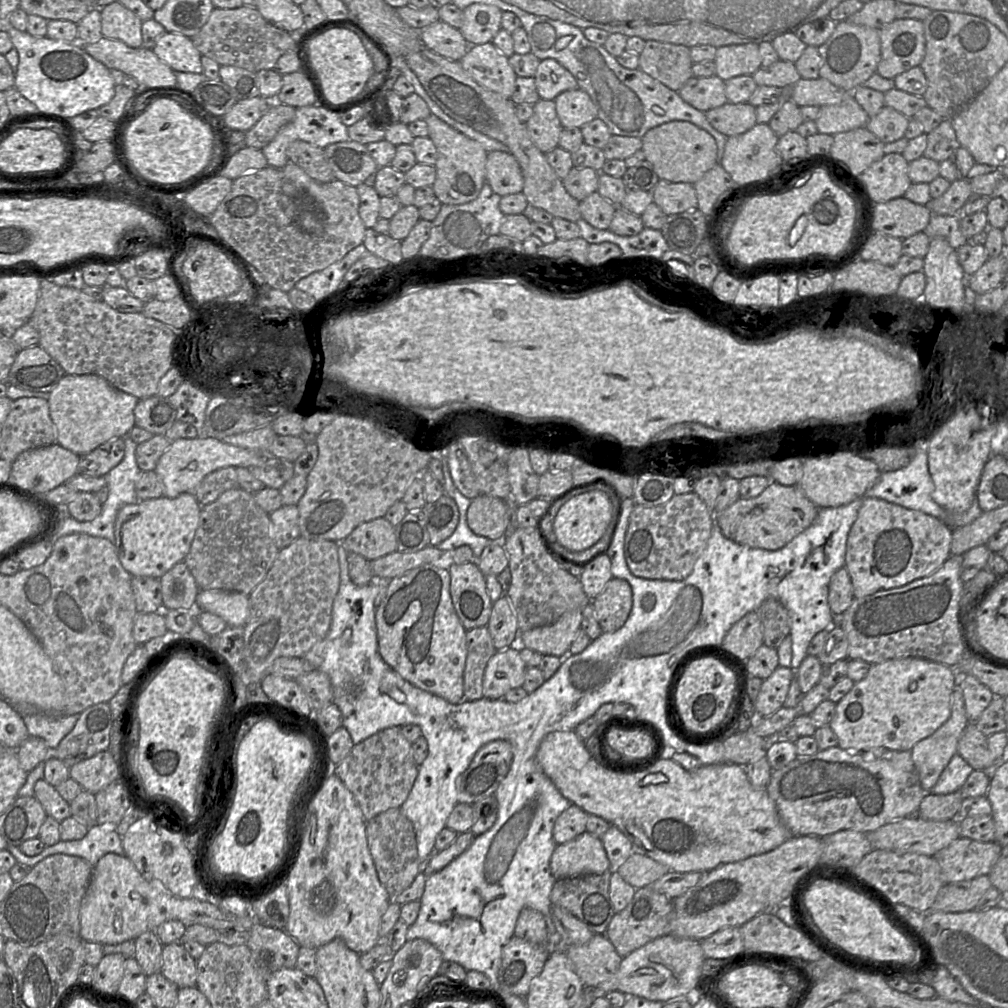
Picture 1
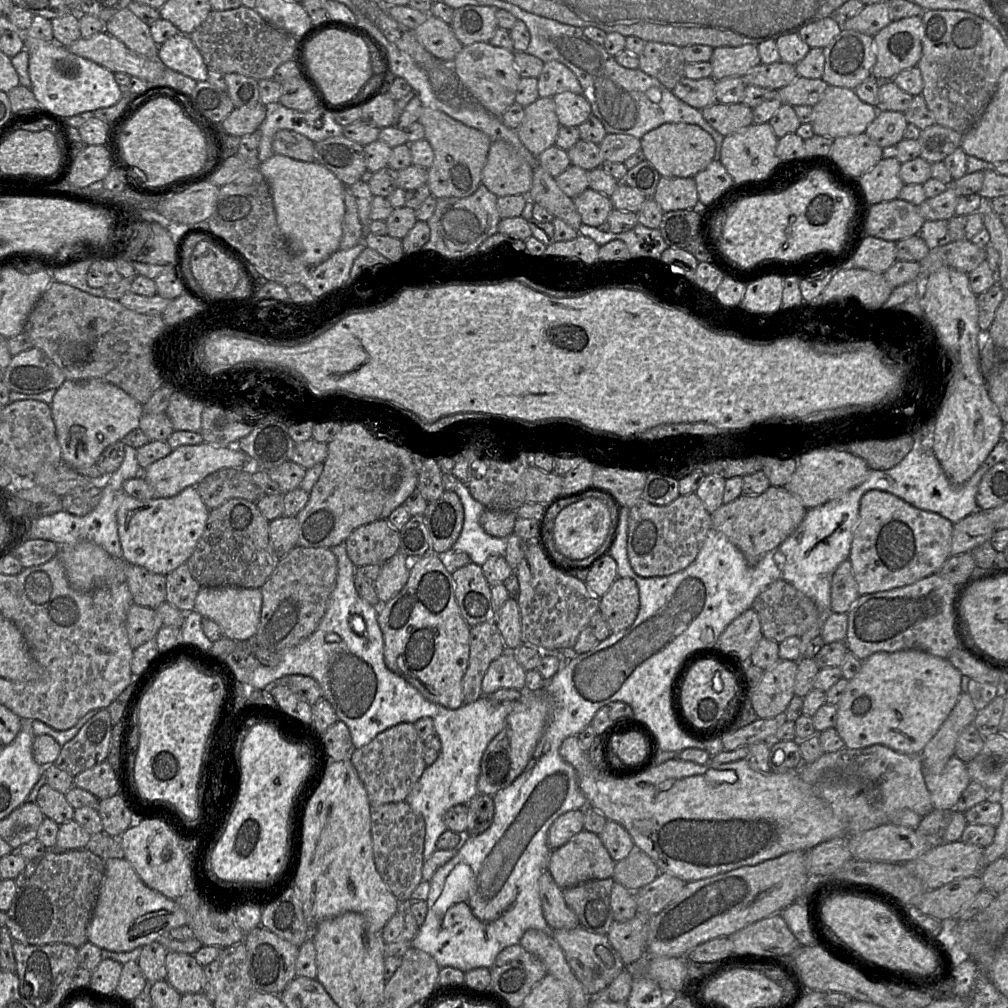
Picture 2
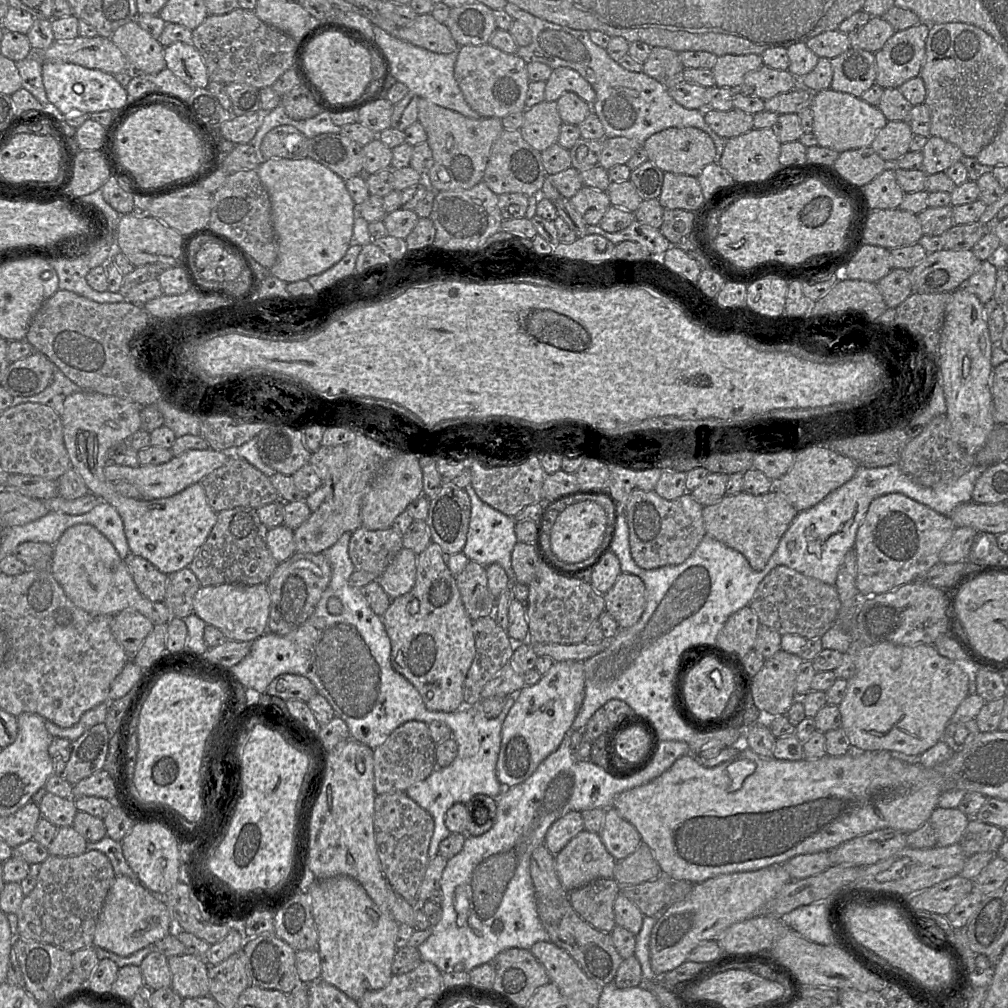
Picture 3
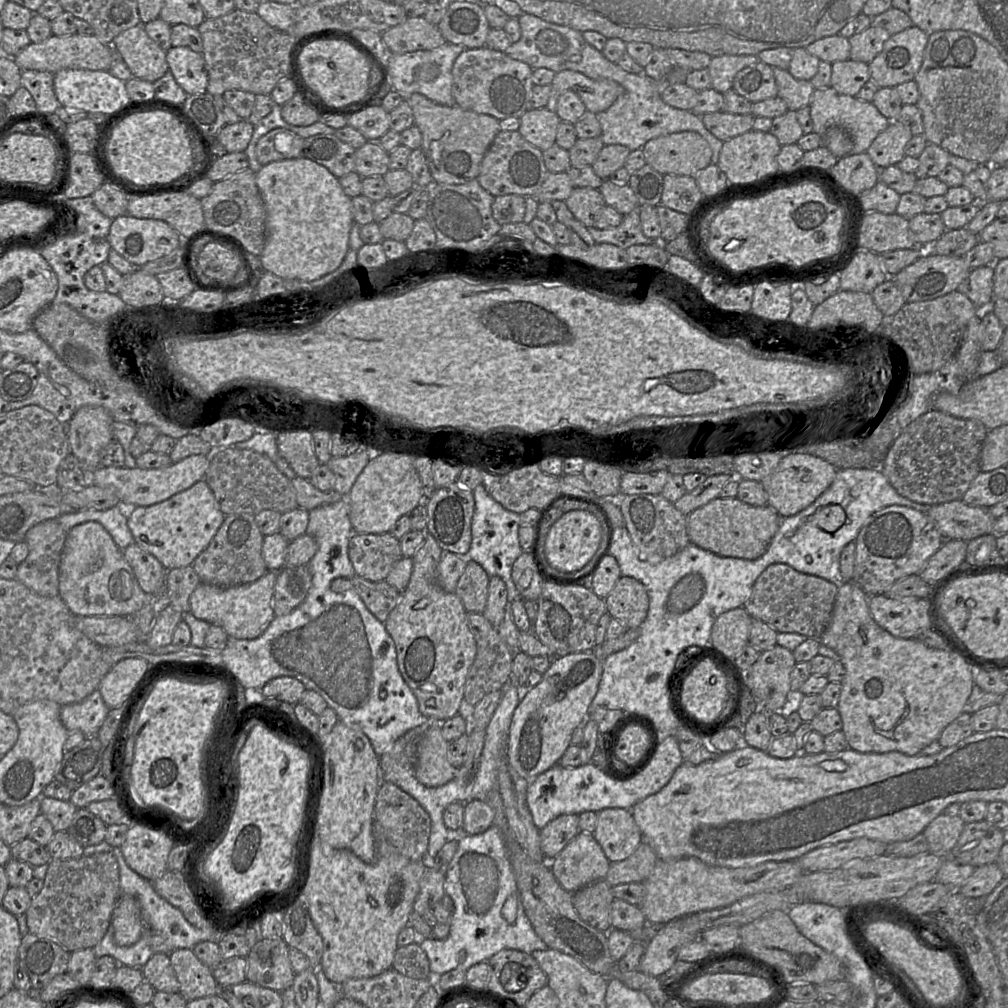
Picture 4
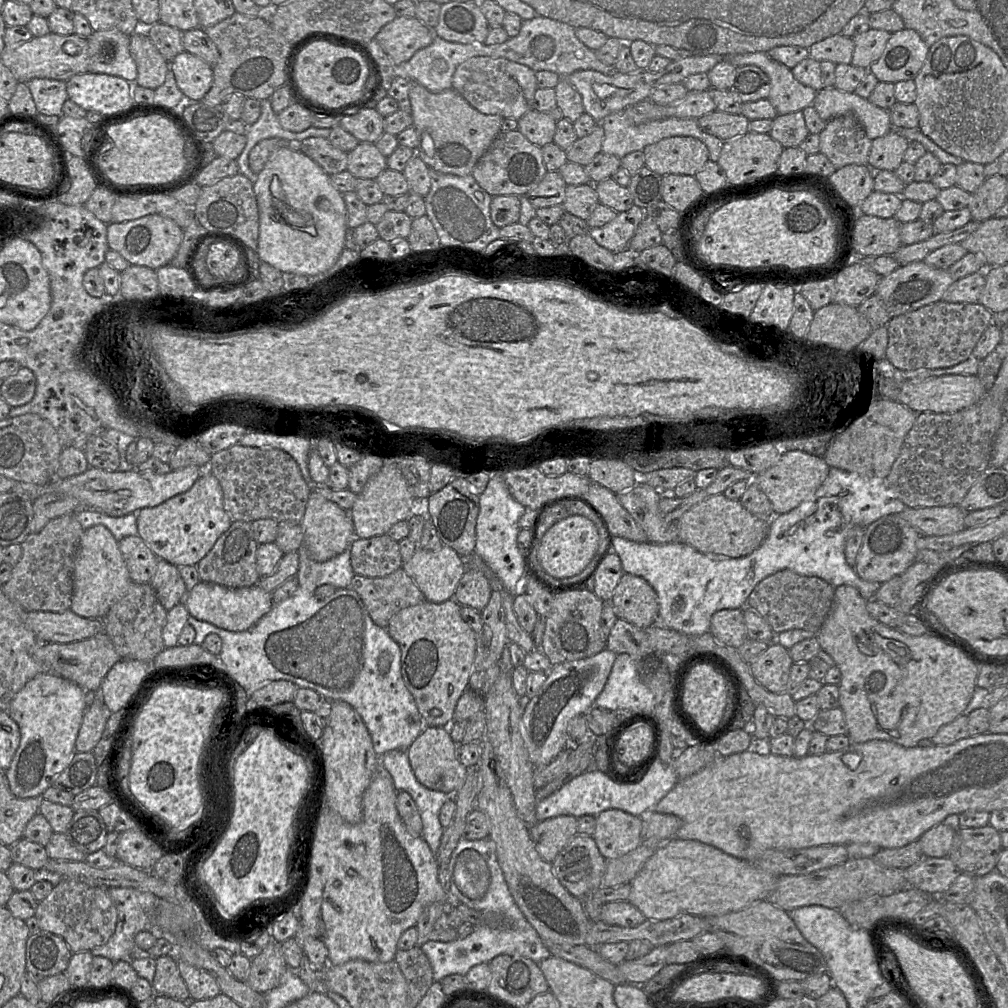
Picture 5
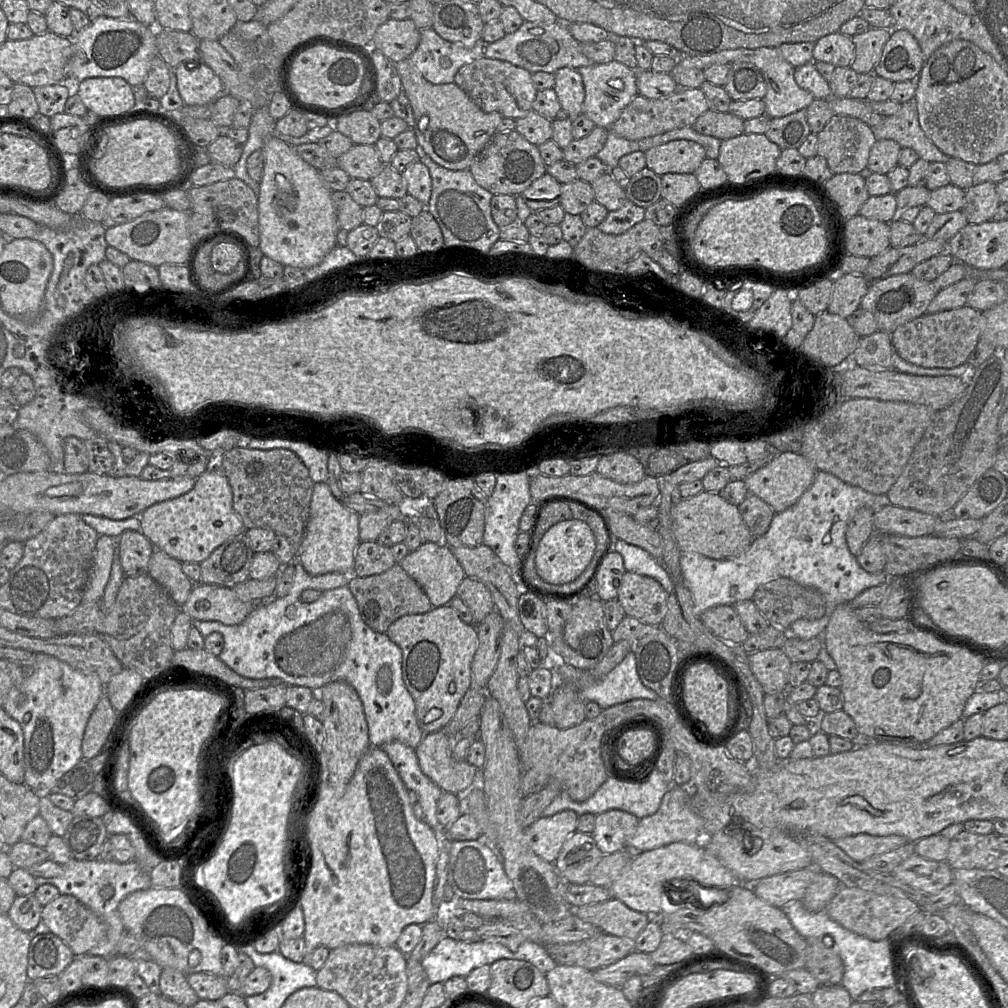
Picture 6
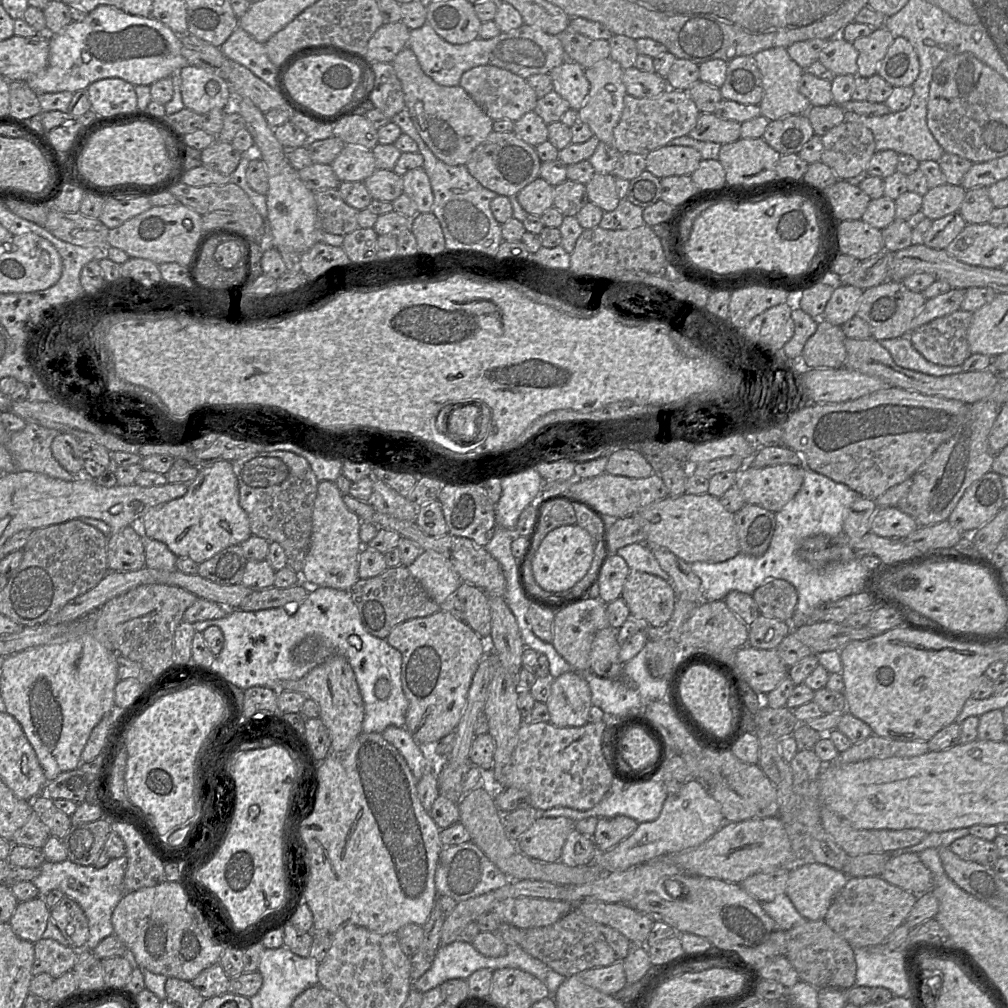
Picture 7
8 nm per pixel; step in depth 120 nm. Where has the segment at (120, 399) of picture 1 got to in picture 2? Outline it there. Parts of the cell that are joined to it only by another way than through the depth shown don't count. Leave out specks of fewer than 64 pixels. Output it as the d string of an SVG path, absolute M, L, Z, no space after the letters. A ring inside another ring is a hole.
M67 380L56 390L51 411L62 461L74 468L89 467L111 444L139 427L143 404L105 380Z

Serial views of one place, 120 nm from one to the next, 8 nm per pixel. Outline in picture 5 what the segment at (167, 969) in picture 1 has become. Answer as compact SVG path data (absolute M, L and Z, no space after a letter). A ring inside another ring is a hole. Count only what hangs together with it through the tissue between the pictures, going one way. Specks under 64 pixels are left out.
M178 960L177 965L192 1001L211 999L221 993L216 980L205 970L194 967L183 960Z

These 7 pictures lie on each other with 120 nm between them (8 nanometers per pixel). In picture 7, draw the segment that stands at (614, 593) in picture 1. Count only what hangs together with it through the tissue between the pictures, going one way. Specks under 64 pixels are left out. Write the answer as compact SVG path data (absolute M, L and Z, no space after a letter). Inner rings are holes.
M630 571L621 598L630 614L644 619L650 627L663 628L672 616L676 591L664 579L641 571Z

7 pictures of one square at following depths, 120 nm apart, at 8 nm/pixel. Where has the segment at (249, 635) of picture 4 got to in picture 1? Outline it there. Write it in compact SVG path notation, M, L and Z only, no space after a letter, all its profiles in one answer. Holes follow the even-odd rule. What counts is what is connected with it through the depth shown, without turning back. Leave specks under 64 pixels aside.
M200 590L196 603L203 611L220 616L228 626L245 626L250 616L249 595L225 590Z

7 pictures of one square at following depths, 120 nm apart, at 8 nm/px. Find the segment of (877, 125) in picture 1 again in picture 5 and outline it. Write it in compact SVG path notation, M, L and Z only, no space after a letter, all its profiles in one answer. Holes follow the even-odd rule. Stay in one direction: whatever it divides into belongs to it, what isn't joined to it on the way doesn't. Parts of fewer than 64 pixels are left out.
M889 131L887 134L872 140L871 149L867 159L868 166L873 170L873 181L874 181L874 171L889 170L894 171L902 162L904 153L909 145L909 141L898 134L896 131Z

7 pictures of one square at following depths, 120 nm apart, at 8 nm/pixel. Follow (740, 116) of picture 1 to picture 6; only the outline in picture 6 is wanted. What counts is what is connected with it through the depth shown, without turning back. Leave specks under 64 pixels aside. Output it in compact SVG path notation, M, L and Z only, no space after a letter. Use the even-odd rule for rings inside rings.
M707 110L696 119L692 127L702 135L727 140L744 133L744 121L730 112Z

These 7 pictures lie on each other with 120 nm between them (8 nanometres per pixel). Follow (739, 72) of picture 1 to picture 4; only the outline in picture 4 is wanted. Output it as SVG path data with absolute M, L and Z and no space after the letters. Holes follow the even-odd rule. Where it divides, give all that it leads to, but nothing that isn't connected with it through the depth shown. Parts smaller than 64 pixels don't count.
M723 55L712 57L708 65L711 88L720 93L732 89L735 75L743 68L757 63L756 55Z

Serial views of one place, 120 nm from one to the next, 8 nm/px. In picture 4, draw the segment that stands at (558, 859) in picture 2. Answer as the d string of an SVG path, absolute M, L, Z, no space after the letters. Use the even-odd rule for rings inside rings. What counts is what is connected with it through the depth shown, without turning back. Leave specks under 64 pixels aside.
M581 830L549 861L555 878L570 893L592 882L605 879L610 864L593 833Z

